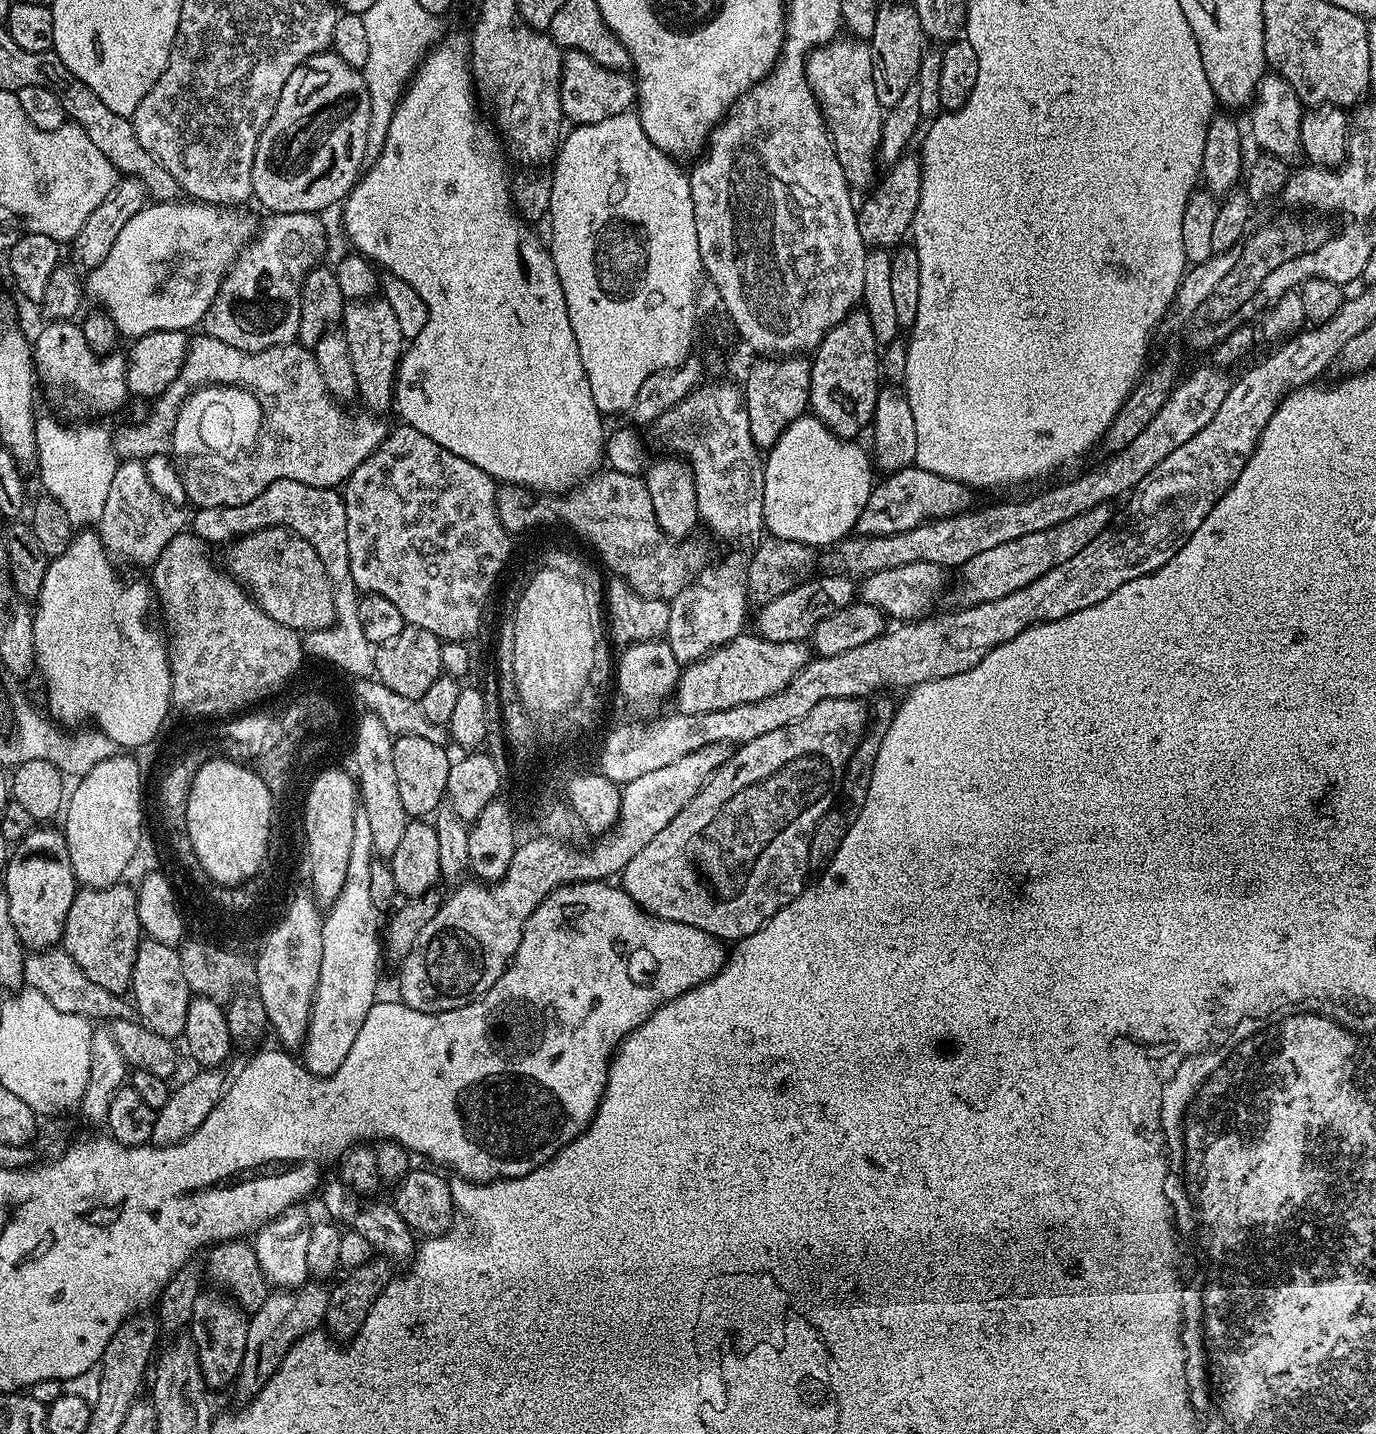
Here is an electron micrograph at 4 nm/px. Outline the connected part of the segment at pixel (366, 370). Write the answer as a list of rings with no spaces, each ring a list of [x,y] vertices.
[[[371,298],[349,303],[342,317],[342,331],[346,338],[346,346],[350,346],[350,362],[354,362],[358,400],[361,400],[368,407],[365,409],[372,414],[384,414],[387,408],[393,407],[396,395],[396,370],[400,366],[400,358],[406,347],[406,336],[404,340],[404,328],[400,325],[399,314],[392,309],[390,301],[378,299]]]

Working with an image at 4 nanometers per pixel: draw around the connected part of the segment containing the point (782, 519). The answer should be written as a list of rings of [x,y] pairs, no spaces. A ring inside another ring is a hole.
[[[805,414],[790,422],[782,438],[778,438],[775,446],[767,451],[764,460],[763,527],[768,527],[772,531],[769,533],[778,540],[793,540],[809,546],[839,545],[853,533],[858,514],[862,514],[862,506],[866,506],[874,487],[874,464],[869,453],[865,452],[856,442],[835,436],[817,416]]]

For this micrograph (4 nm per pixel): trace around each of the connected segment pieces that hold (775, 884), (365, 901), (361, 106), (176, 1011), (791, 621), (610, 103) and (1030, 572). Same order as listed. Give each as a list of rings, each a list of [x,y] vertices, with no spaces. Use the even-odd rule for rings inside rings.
[[[826,698],[826,702],[818,702],[810,714],[798,718],[793,724],[786,724],[778,730],[770,730],[770,734],[762,734],[762,738],[754,738],[750,742],[739,745],[729,755],[728,761],[721,768],[716,769],[712,776],[690,798],[690,802],[666,826],[657,836],[652,839],[646,847],[638,850],[634,858],[624,867],[618,880],[626,894],[638,907],[649,912],[650,915],[656,916],[659,920],[669,920],[670,922],[682,922],[688,926],[694,926],[706,934],[715,936],[721,941],[739,942],[744,937],[754,934],[762,927],[778,910],[782,910],[790,902],[798,898],[806,890],[806,881],[808,876],[808,855],[812,852],[812,835],[816,832],[816,827],[820,824],[820,819],[827,814],[832,808],[832,803],[836,800],[836,795],[840,792],[840,783],[844,780],[844,771],[849,770],[851,765],[851,755],[854,754],[855,748],[863,738],[866,729],[869,727],[868,708],[864,705],[865,701],[860,698]]]
[[[353,840],[346,886],[327,909],[322,920],[322,970],[318,970],[316,997],[312,1000],[312,1016],[308,1019],[308,1039],[302,1045],[302,1063],[313,1076],[329,1076],[342,1066],[370,1006],[378,999],[376,983],[380,972],[376,963],[382,957],[382,920],[370,898],[370,868],[374,861],[371,840]]]
[[[325,50],[316,56],[311,56],[294,74],[290,74],[290,79],[286,81],[286,86],[282,86],[282,98],[278,98],[278,106],[266,126],[262,130],[262,138],[258,142],[258,150],[254,154],[254,170],[252,171],[252,194],[255,203],[260,203],[262,207],[269,208],[272,214],[298,214],[299,212],[315,212],[324,214],[327,208],[339,205],[348,199],[348,194],[355,187],[362,175],[362,169],[366,164],[368,156],[368,135],[370,134],[370,90],[366,90],[366,82],[361,69],[346,66],[342,58],[338,58],[335,52]]]
[[[147,938],[141,939],[138,954],[134,958],[134,974],[130,992],[131,995],[136,995],[134,1008],[139,1019],[151,1032],[169,1038],[183,1037],[186,1010],[194,994],[190,986],[186,986],[186,978],[182,975],[180,953],[173,945]]]
[[[847,574],[835,575],[824,576],[821,580],[805,579],[789,592],[775,596],[759,609],[755,631],[774,642],[807,641],[822,618],[830,618],[830,614],[838,614],[838,610],[849,608],[854,603],[858,588],[855,583],[852,585],[853,577]]]
[[[570,48],[564,52],[560,101],[565,121],[573,125],[602,122],[606,118],[614,118],[629,111],[637,100],[636,81],[631,75],[606,70],[606,66],[598,66],[598,62],[594,62],[590,54],[582,54],[582,50]]]
[[[1097,503],[1089,512],[1064,520],[1053,528],[1022,534],[1022,538],[1014,538],[1014,542],[1002,542],[1002,546],[993,546],[990,550],[982,550],[982,554],[974,554],[974,558],[959,565],[960,581],[952,590],[953,605],[985,604],[1006,598],[1006,594],[1014,594],[1014,590],[1030,586],[1030,582],[1042,578],[1042,574],[1054,570],[1054,566],[1062,566],[1066,558],[1074,558],[1074,554],[1078,554],[1082,546],[1089,544],[1107,528],[1113,519],[1114,512],[1104,504],[1107,503]]]

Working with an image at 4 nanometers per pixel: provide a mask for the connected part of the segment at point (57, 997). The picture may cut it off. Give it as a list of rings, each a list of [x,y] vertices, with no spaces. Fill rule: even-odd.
[[[60,946],[32,950],[25,955],[24,983],[27,987],[38,990],[49,1000],[50,1006],[62,1010],[62,1014],[87,1016],[93,1022],[130,1020],[134,1016],[133,1005],[129,1001],[127,1004],[123,995],[106,990],[106,986],[98,986],[98,982],[90,982],[90,978],[86,978],[82,971],[82,966],[78,966],[78,962],[74,962],[74,958],[70,958],[70,954]]]

